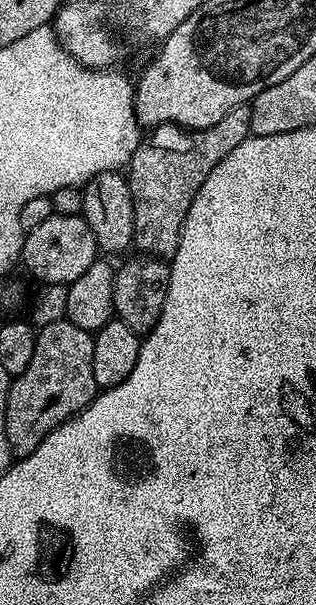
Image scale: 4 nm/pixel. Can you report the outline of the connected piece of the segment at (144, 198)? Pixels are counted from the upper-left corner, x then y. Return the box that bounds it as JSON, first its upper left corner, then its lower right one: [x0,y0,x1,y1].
[127,104,251,258]

